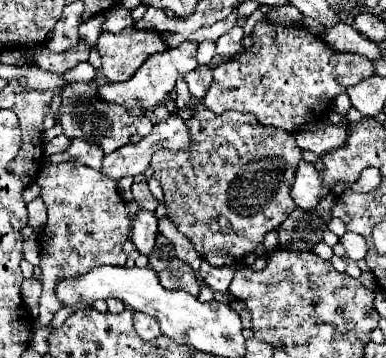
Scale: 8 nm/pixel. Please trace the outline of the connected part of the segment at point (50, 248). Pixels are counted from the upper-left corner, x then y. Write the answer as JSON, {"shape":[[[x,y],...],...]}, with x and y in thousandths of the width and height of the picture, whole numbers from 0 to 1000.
{"shape":[[[179,453],[127,458],[101,480],[91,508],[106,520],[106,553],[127,598],[117,637],[101,648],[111,821],[96,894],[106,911],[127,911],[137,877],[158,860],[158,844],[137,821],[148,782],[220,765],[246,743],[319,743],[329,715],[313,687],[339,659],[339,620],[329,609],[324,564],[303,536],[303,514],[272,497],[256,475]]]}

